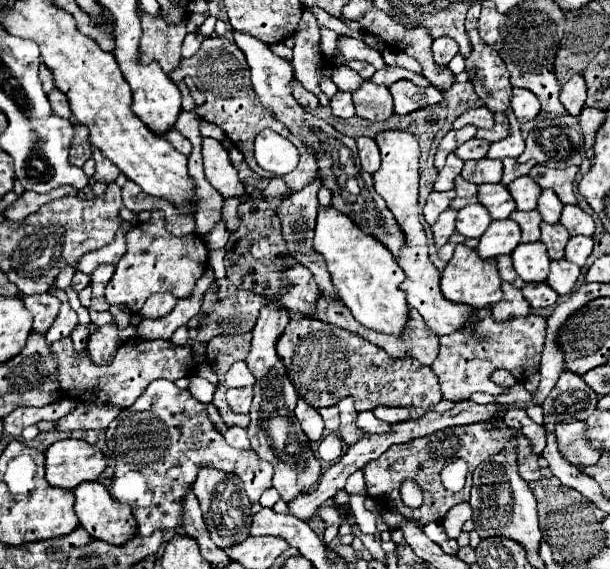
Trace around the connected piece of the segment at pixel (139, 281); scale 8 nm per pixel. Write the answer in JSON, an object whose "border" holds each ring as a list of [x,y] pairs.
{"border":[[[154,211],[148,223],[136,223],[126,233],[126,253],[118,261],[116,273],[106,285],[106,301],[110,305],[126,305],[132,313],[138,313],[152,293],[168,291],[178,299],[188,297],[188,293],[192,293],[192,285],[206,269],[206,259],[208,249],[200,237],[168,235],[164,229],[164,217]]]}

